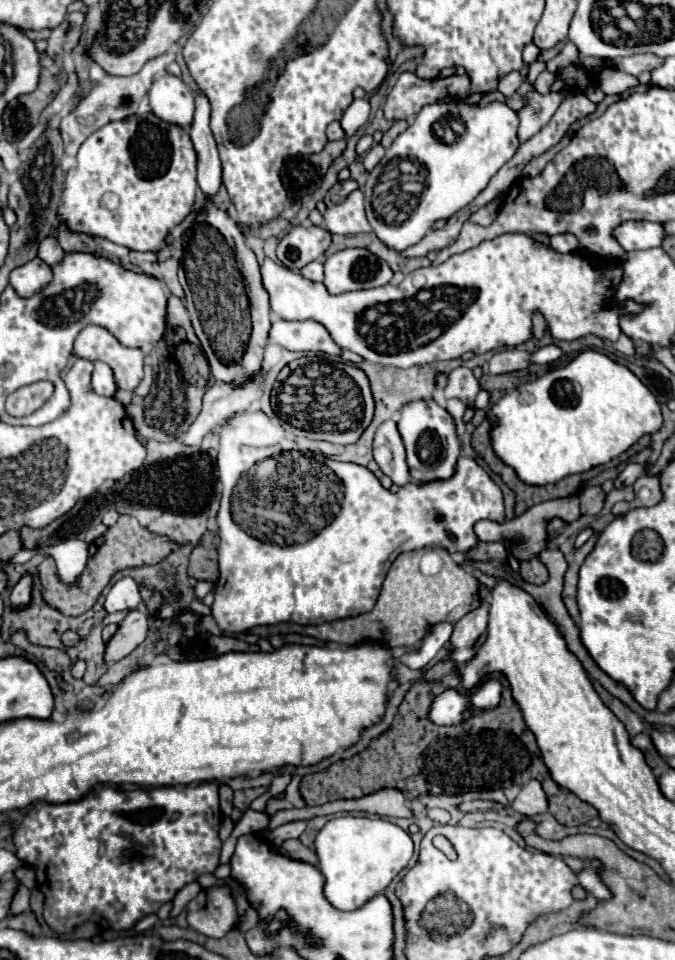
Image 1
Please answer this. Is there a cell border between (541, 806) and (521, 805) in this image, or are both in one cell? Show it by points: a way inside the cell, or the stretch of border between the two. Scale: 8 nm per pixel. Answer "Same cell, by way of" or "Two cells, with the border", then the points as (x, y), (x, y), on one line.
Same cell, by way of (531, 809)

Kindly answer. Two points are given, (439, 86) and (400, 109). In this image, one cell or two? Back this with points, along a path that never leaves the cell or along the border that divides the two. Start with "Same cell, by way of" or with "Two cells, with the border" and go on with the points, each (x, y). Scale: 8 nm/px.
Same cell, by way of (428, 91), (405, 100)

